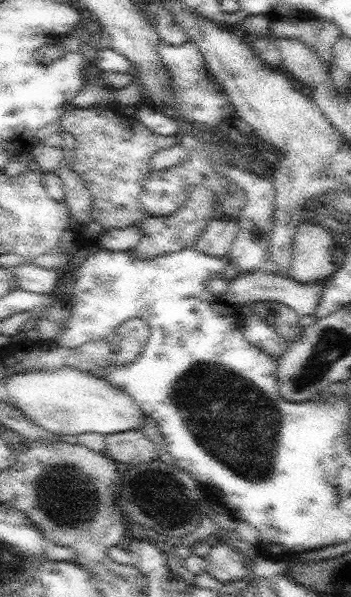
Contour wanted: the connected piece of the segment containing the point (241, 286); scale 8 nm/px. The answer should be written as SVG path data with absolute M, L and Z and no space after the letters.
M262 268L251 272L245 272L237 278L231 280L229 290L220 296L220 300L229 304L243 305L244 303L258 303L258 301L277 301L288 305L294 309L299 316L313 315L319 304L319 299L324 291L324 282L318 283L298 283L289 275L280 275L278 273L266 273Z

